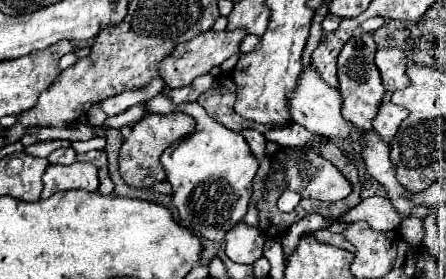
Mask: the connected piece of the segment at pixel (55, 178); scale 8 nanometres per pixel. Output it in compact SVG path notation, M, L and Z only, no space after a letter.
M74 162L70 166L48 166L44 172L42 198L50 198L56 192L82 188L88 192L98 190L98 168L92 162Z

